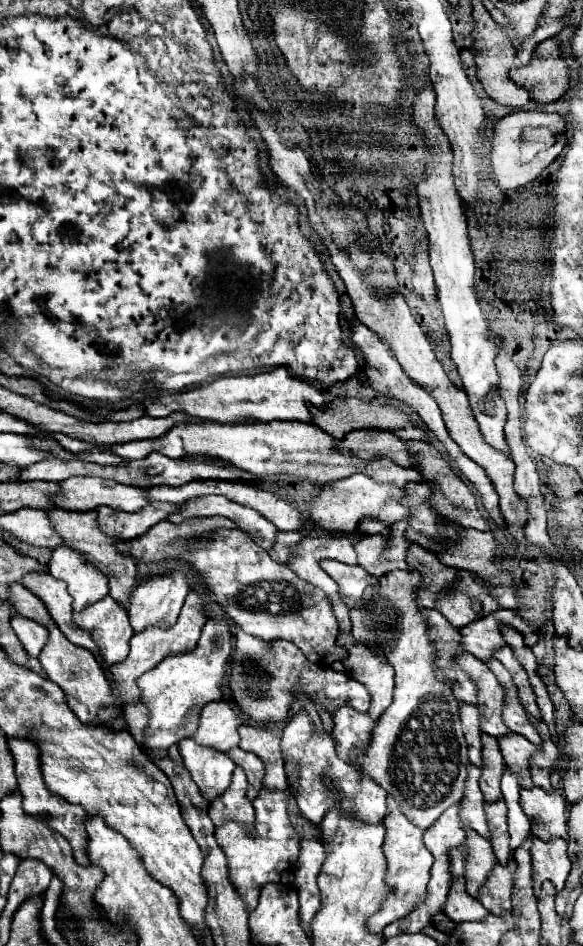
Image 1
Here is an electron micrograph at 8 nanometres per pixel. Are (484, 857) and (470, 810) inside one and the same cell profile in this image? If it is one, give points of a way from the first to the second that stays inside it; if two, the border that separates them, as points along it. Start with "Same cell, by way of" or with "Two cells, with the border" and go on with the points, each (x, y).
Two cells, with the border (463, 827), (471, 828), (472, 830), (475, 830), (475, 833), (478, 833), (480, 834), (480, 836), (489, 839)

